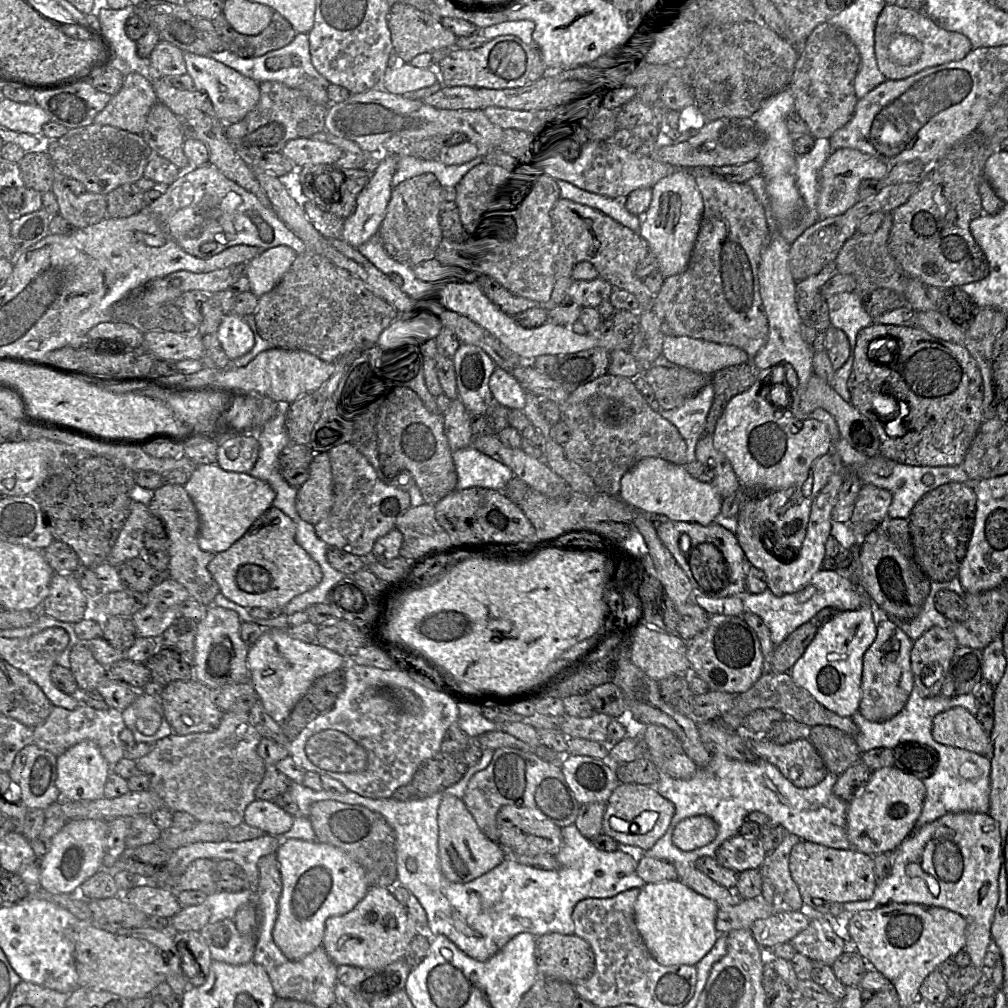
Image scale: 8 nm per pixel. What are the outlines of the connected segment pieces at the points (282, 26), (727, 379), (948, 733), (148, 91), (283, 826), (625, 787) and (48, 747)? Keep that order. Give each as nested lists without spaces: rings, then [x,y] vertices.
[[[275,10],[270,23],[255,35],[235,31],[222,12],[211,19],[211,22],[225,50],[242,58],[257,58],[280,49],[291,43],[298,34],[291,23]]]
[[[750,361],[725,367],[712,375],[714,399],[706,418],[704,434],[713,435],[715,426],[728,402],[748,390],[756,381],[759,369]]]
[[[962,706],[938,713],[933,719],[932,736],[945,746],[990,755],[990,734],[980,726],[975,715]]]
[[[127,73],[121,89],[96,115],[93,123],[141,135],[147,115],[156,102],[158,99],[151,78],[147,74]]]
[[[255,799],[245,810],[244,822],[267,835],[281,836],[292,828],[294,817],[274,801]]]
[[[619,783],[606,801],[602,833],[614,838],[624,848],[643,853],[666,833],[674,813],[674,804],[661,796],[654,786]]]
[[[80,702],[73,710],[54,706],[46,720],[33,728],[33,743],[55,756],[82,741],[95,743],[105,760],[112,767],[125,757],[120,733],[126,727],[122,711],[117,709],[99,710]]]

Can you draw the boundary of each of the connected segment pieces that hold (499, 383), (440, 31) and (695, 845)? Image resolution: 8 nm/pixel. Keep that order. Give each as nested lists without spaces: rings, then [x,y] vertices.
[[[496,367],[489,378],[489,389],[495,403],[508,409],[524,408],[526,391],[510,371]]]
[[[396,2],[390,5],[387,15],[393,51],[404,63],[409,63],[415,56],[425,52],[447,47],[456,48],[457,36],[446,29],[440,19],[423,12],[411,4]]]
[[[707,815],[683,819],[674,828],[672,842],[682,851],[692,851],[712,842],[718,834],[717,822]]]

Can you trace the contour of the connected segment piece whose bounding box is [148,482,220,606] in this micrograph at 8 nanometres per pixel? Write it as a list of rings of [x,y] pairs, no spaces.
[[[164,482],[154,490],[148,507],[152,515],[161,519],[166,527],[169,554],[168,576],[182,584],[190,598],[204,606],[214,605],[220,590],[209,571],[209,563],[216,553],[204,551],[198,544],[199,514],[184,486]]]

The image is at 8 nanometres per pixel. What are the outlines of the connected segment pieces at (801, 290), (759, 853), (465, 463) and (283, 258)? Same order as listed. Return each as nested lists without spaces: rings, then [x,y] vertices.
[[[836,263],[827,264],[820,272],[796,282],[796,303],[802,322],[818,331],[825,332],[830,326],[826,299],[821,295],[821,287],[838,273]]]
[[[736,834],[717,848],[714,857],[723,867],[739,873],[759,869],[766,854],[760,837]]]
[[[473,446],[452,451],[451,455],[457,473],[456,490],[481,487],[504,491],[514,477],[508,466]]]
[[[281,245],[256,256],[244,265],[244,276],[250,282],[250,291],[257,297],[271,291],[288,271],[297,253]]]

